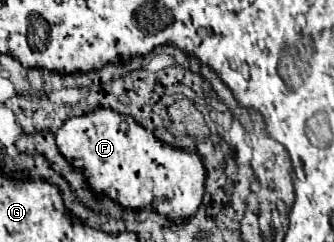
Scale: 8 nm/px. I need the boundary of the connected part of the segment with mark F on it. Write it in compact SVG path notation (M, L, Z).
M97 108L91 114L67 120L57 130L55 140L65 160L83 174L87 188L99 196L111 198L121 208L151 210L175 226L189 222L197 214L205 182L201 158L193 152L159 142L133 118Z

